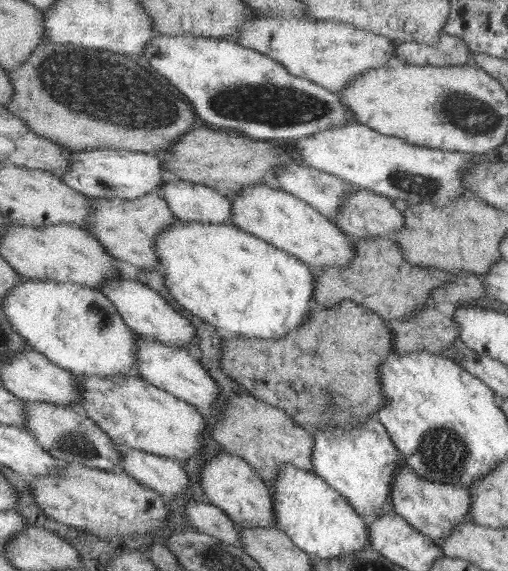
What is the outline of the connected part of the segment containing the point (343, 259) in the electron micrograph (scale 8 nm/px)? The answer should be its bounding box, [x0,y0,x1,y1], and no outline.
[229,183,355,269]

